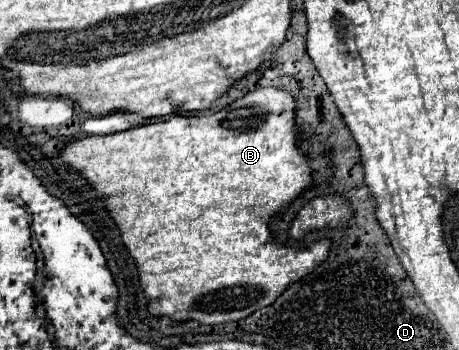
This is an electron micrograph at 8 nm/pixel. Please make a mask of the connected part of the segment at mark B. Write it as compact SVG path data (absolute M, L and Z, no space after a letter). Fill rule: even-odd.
M256 88L252 92L246 92L242 98L236 100L236 122L226 124L222 120L222 114L212 114L212 116L170 116L160 122L152 122L146 126L138 126L132 130L108 134L108 136L86 136L82 140L72 142L64 152L62 160L82 174L84 178L90 180L92 188L98 194L104 194L104 202L108 210L112 212L120 232L122 240L130 252L130 256L138 262L138 274L142 288L146 296L150 298L150 312L156 316L168 316L172 320L198 320L204 324L222 324L222 322L232 322L246 318L254 314L256 310L274 304L274 300L294 282L302 280L308 276L314 268L318 268L328 256L330 256L330 246L332 242L326 238L320 238L314 242L310 248L292 248L292 246L280 246L274 242L270 234L270 220L272 216L278 216L286 206L290 206L304 190L314 186L312 178L312 168L308 164L308 156L304 150L300 150L298 138L296 138L296 102L294 96L282 88Z

